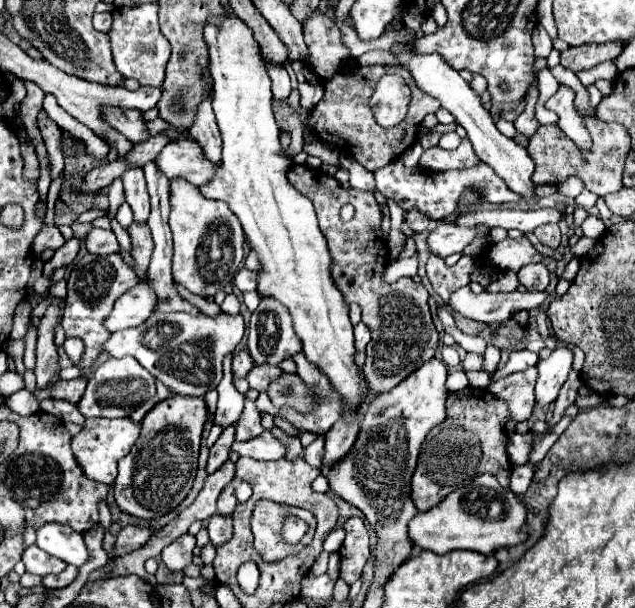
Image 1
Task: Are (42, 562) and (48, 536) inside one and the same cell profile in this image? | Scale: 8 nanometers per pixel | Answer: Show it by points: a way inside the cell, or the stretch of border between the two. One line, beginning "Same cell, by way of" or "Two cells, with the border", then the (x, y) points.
Two cells, with the border (36, 544), (39, 549), (42, 549), (45, 553), (50, 553), (53, 557), (62, 559), (67, 565)

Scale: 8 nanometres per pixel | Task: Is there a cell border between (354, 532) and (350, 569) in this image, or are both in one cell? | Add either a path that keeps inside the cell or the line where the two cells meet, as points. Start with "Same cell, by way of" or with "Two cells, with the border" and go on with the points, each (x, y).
Same cell, by way of (355, 550)

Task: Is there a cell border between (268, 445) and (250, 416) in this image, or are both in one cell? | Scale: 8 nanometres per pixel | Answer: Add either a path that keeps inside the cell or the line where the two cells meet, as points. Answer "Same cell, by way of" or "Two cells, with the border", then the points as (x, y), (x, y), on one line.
Two cells, with the border (235, 441), (250, 441), (255, 437), (261, 436), (261, 433), (264, 433), (266, 431)

